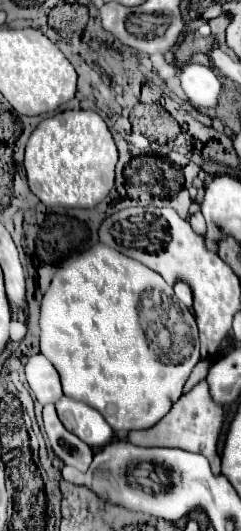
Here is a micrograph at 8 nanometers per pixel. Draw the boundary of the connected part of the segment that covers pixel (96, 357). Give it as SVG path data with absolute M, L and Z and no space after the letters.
M99 243L83 253L69 257L55 273L49 291L41 303L41 353L55 365L61 375L63 393L71 399L83 401L95 407L113 431L131 431L131 429L147 429L153 427L159 419L163 419L171 405L181 397L183 387L199 361L199 343L195 343L195 351L183 359L183 363L159 363L147 341L143 339L143 329L139 327L137 305L147 287L159 287L159 291L171 295L171 289L163 281L163 277L143 263Z

